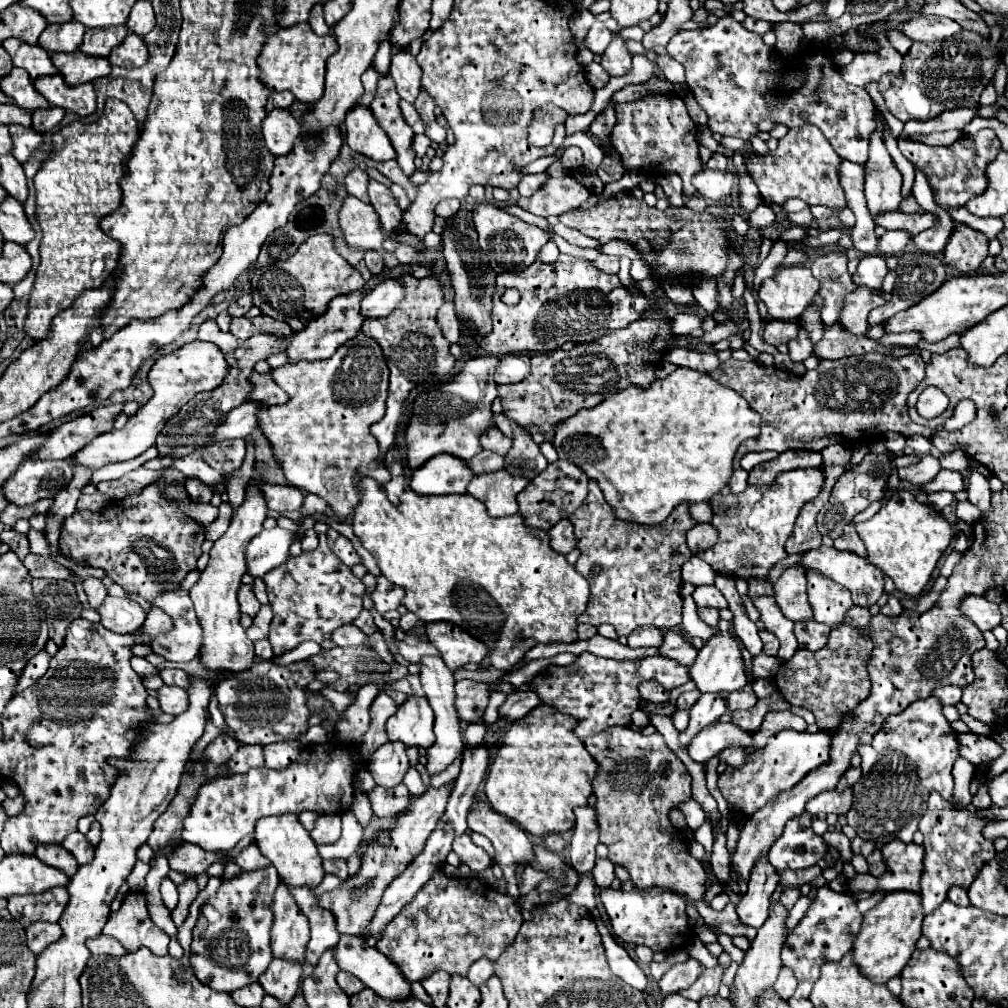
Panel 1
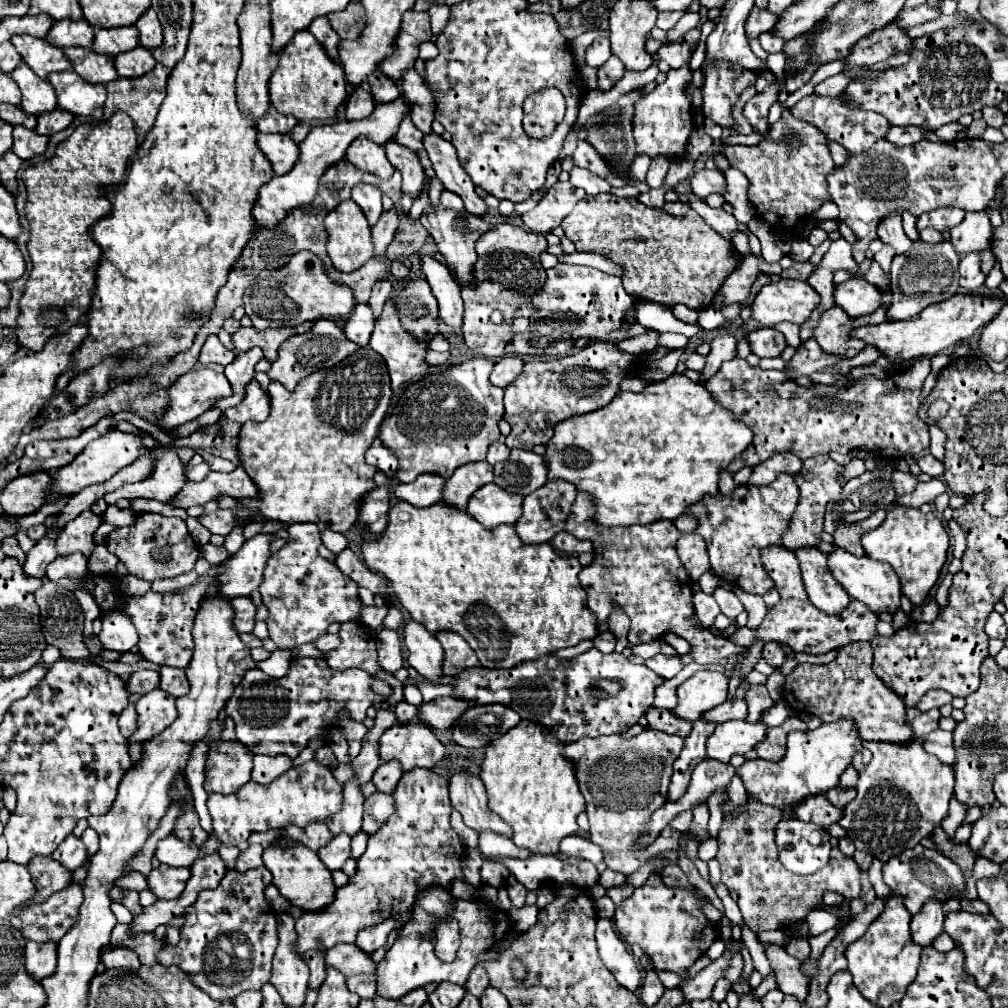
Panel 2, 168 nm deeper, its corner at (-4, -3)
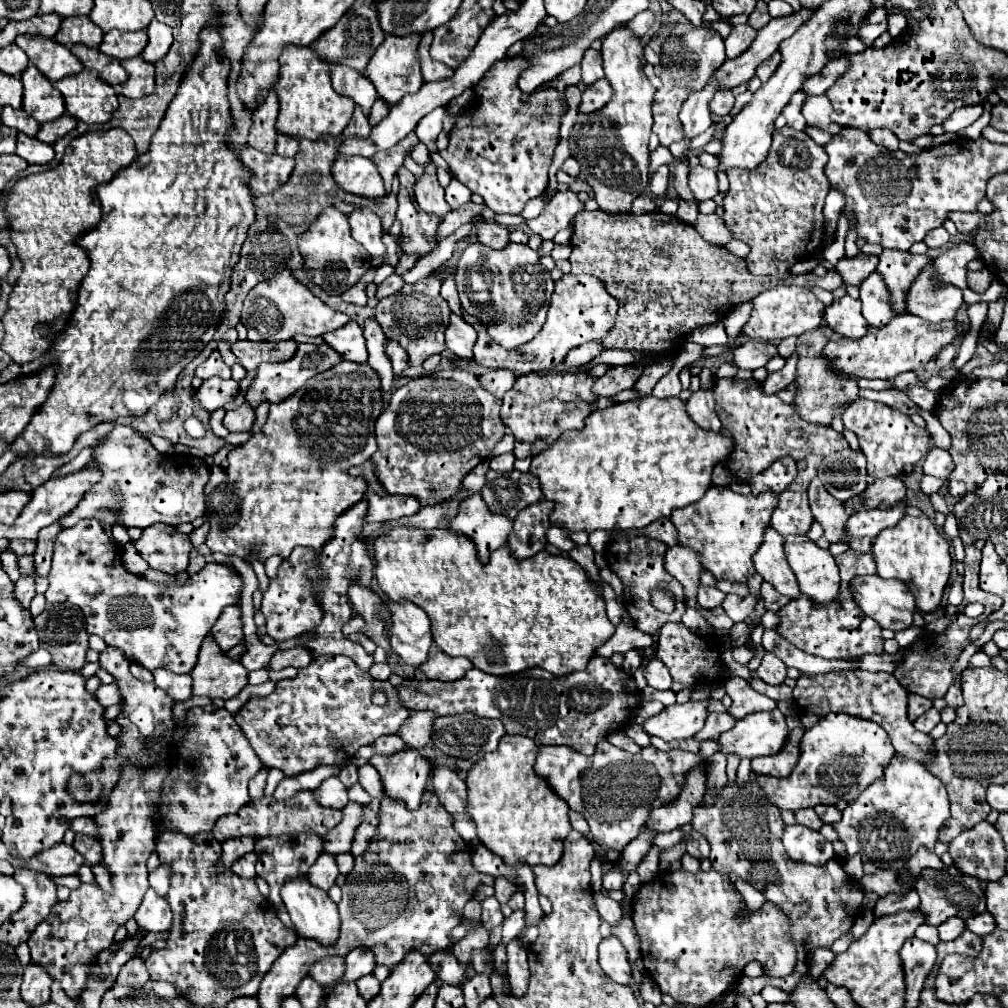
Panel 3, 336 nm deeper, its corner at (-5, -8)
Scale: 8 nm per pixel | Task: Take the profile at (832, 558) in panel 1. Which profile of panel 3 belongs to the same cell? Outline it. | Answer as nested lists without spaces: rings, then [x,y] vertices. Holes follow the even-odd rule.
[[[863,576],[851,582],[851,592],[855,594],[859,608],[879,622],[881,628],[899,632],[913,624],[917,606],[911,590],[907,590],[903,582],[885,580],[881,576]]]

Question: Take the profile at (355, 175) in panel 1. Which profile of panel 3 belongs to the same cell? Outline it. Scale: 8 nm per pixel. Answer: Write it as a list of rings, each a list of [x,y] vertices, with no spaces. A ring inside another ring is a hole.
[[[355,210],[349,216],[351,224],[351,236],[371,254],[371,256],[383,256],[385,244],[381,242],[383,228],[381,220],[371,210]]]

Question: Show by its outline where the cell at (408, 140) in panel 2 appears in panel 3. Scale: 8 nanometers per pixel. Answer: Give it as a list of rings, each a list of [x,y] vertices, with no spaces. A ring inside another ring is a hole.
[[[409,134],[407,138],[403,138],[403,142],[399,142],[399,146],[393,146],[391,150],[383,150],[383,152],[379,152],[371,158],[377,166],[383,182],[385,182],[385,192],[387,194],[391,192],[391,180],[393,180],[397,168],[401,168],[403,160],[405,160],[405,154],[409,152],[409,148],[413,148],[417,144],[419,144],[419,138],[415,138],[415,134]]]

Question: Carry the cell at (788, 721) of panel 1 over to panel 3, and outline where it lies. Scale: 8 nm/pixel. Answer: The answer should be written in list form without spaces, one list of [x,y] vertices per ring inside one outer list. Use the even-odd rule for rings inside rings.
[[[795,728],[791,732],[791,738],[787,738],[787,746],[783,748],[783,754],[775,754],[775,758],[753,758],[751,770],[755,774],[773,776],[773,778],[787,778],[799,760],[799,742],[803,736],[803,728]]]

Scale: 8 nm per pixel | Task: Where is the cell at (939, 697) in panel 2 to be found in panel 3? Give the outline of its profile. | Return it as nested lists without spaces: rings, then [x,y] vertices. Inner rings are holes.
[[[909,694],[909,704],[907,704],[907,716],[911,722],[915,722],[921,714],[925,714],[931,708],[931,700],[919,696],[919,694]]]

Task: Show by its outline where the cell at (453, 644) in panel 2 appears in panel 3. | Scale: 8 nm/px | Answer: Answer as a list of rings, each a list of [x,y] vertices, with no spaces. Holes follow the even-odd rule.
[[[431,646],[429,658],[419,670],[429,678],[429,680],[443,680],[443,682],[453,682],[463,678],[463,674],[471,668],[471,662],[467,658],[451,658],[443,654],[437,646]]]

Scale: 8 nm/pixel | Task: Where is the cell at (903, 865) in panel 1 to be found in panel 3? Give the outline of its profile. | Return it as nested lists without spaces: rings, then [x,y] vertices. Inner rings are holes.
[[[955,868],[949,870],[925,870],[915,882],[913,888],[921,896],[921,908],[927,914],[927,924],[939,926],[947,918],[957,916],[957,918],[971,918],[975,914],[985,912],[985,890],[979,880],[975,878],[963,878]]]

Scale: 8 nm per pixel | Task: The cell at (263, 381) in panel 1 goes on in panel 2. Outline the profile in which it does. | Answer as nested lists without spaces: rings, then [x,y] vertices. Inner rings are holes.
[[[250,381],[246,385],[246,397],[240,405],[224,411],[226,419],[238,423],[264,421],[268,415],[270,415],[270,393],[264,391],[258,381]]]

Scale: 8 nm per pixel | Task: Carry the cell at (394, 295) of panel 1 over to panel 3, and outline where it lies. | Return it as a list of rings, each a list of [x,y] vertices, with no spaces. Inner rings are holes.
[[[349,322],[347,326],[327,332],[321,336],[323,342],[327,342],[343,360],[363,364],[367,362],[367,348],[365,348],[365,338],[363,330],[357,322]]]

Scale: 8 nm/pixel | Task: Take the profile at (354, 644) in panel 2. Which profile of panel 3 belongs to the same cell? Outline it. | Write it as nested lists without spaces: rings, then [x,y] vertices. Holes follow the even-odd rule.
[[[367,500],[355,504],[351,510],[341,514],[335,522],[335,532],[333,532],[331,540],[321,548],[319,566],[323,572],[321,574],[323,586],[319,586],[319,590],[315,592],[315,598],[317,598],[317,604],[323,608],[323,618],[311,630],[313,632],[311,640],[303,642],[301,646],[305,646],[313,658],[317,658],[317,654],[345,655],[351,658],[359,668],[369,670],[369,666],[374,663],[371,655],[367,654],[359,643],[353,642],[341,634],[341,626],[351,620],[351,606],[347,600],[349,582],[359,580],[361,586],[369,586],[371,578],[373,578],[373,560],[367,552],[367,542],[357,540],[357,534],[363,526],[363,514],[365,512],[367,512]]]

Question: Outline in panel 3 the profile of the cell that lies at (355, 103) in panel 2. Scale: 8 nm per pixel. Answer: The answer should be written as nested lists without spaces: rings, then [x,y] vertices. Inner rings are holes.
[[[355,108],[349,126],[343,130],[343,136],[345,136],[345,138],[349,138],[349,136],[355,136],[355,138],[367,138],[369,132],[371,132],[371,126],[369,126],[369,122],[367,122],[367,116],[361,114],[359,108]]]

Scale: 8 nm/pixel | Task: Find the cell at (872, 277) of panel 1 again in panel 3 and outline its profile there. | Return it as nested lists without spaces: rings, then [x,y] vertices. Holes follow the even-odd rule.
[[[847,294],[843,298],[835,298],[833,304],[823,310],[823,318],[831,330],[851,340],[859,340],[867,332],[867,320],[861,314],[861,302]]]

